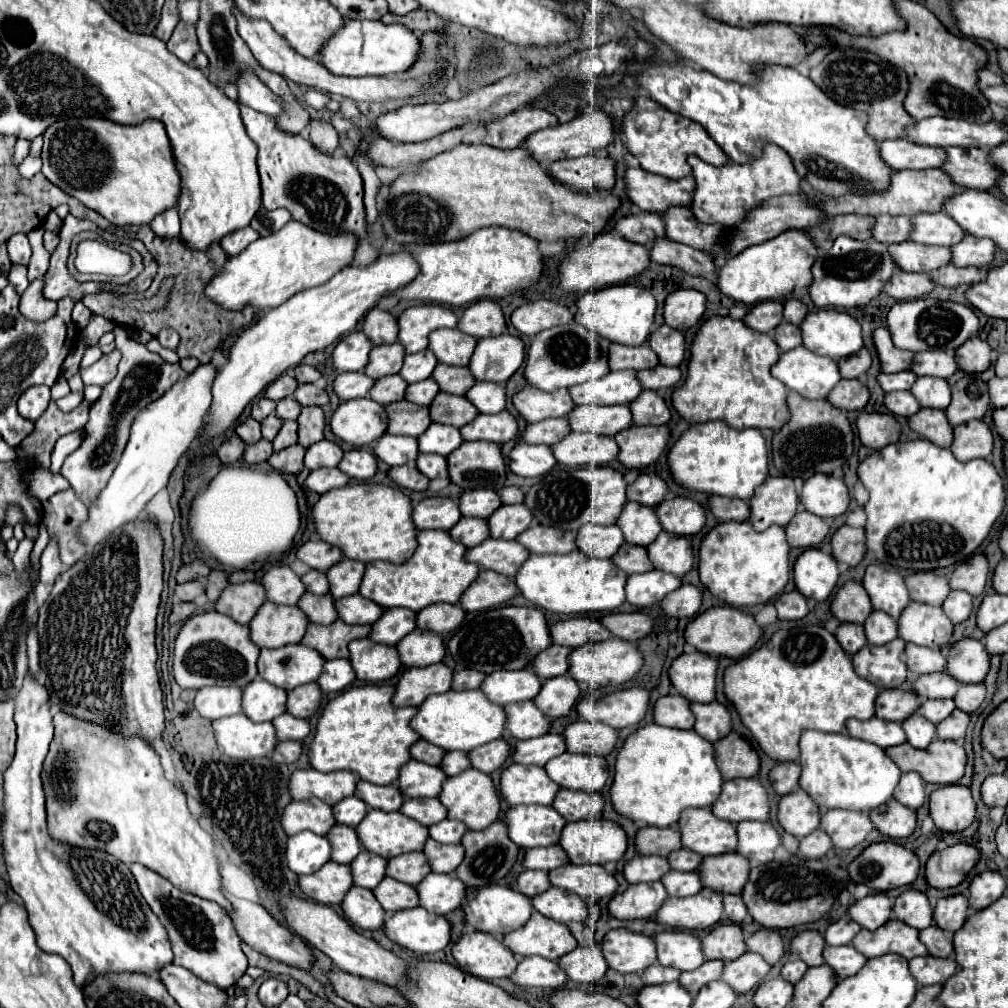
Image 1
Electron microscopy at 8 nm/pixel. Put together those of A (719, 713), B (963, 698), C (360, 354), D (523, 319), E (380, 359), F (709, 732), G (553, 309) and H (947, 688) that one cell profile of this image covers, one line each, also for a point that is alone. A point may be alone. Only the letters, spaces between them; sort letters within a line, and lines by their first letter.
A F
B
C
D G
E
H

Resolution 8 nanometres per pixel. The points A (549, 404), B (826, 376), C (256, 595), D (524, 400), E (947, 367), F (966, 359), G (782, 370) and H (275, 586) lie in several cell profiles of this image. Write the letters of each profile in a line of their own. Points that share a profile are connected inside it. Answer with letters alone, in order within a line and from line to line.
A D
B G
C
E
F
H

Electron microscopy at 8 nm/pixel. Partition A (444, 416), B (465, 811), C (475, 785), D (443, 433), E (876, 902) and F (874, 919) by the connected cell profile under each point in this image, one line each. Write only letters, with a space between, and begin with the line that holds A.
A
B C
D
E F

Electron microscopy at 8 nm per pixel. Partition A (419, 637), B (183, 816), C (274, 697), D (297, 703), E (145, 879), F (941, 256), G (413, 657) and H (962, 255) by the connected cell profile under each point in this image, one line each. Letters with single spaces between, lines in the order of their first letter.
A G
B
C
D
E
F
H

